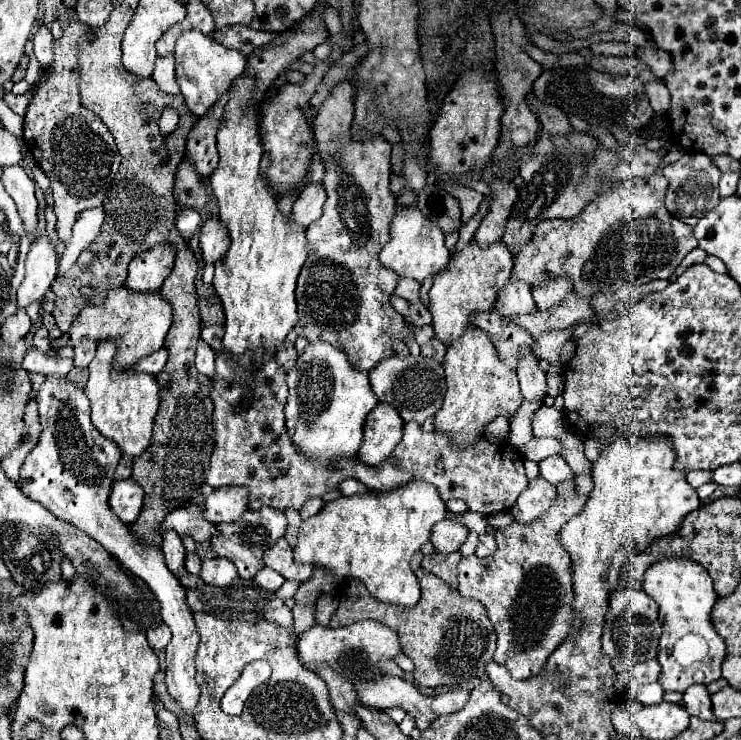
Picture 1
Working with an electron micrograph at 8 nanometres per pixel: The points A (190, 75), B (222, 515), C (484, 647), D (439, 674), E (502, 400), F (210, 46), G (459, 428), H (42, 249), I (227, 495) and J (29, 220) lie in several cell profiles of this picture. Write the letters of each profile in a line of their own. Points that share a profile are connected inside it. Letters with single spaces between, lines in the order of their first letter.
A F
B I
C D
E G
H
J

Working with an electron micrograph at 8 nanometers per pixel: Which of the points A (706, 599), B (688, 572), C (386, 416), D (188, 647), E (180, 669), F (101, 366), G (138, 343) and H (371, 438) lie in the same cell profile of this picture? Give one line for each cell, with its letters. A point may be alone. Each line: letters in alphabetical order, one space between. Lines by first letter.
A B
C H
D E
F
G

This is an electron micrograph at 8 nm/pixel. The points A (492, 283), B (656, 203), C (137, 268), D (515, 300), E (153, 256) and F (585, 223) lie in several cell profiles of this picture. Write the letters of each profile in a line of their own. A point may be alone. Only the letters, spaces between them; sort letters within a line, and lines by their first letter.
A
B F
C E
D

